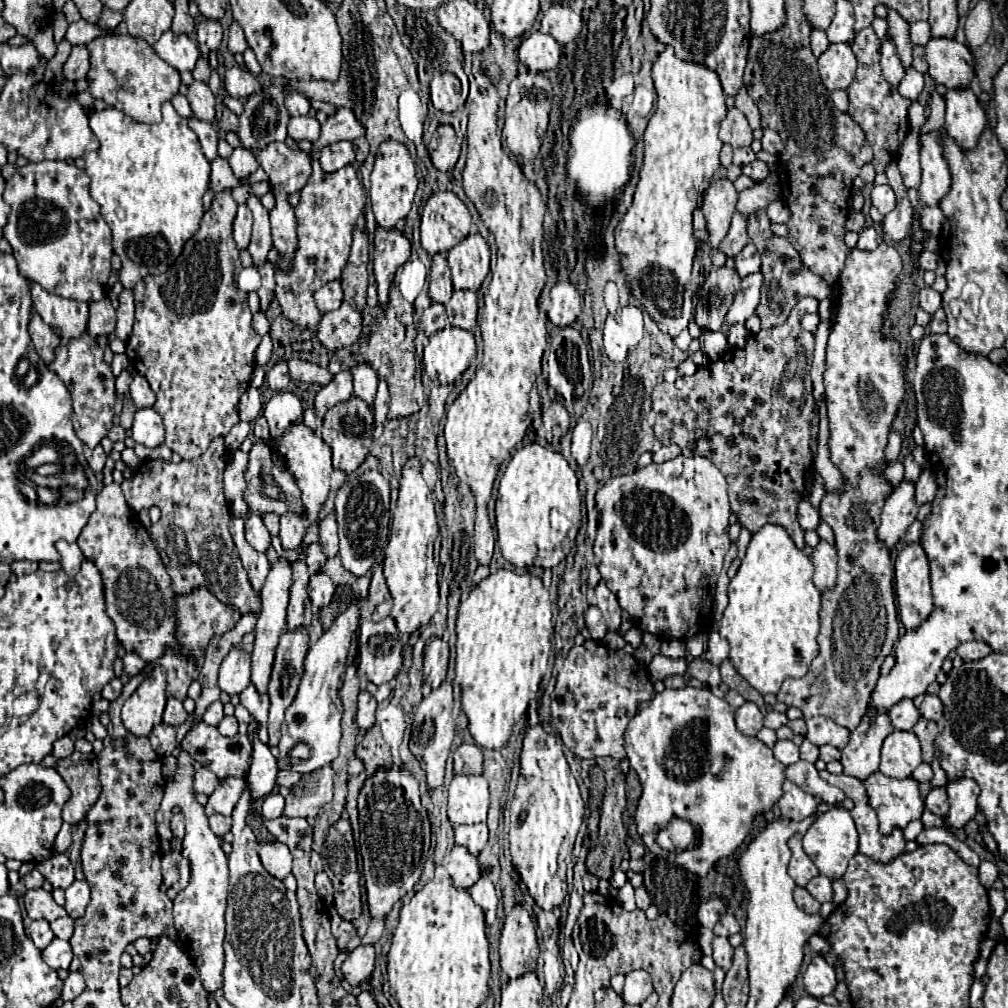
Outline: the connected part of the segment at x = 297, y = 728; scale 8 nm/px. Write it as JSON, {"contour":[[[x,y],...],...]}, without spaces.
{"contour":[[[353,598],[349,608],[337,616],[333,626],[313,644],[305,658],[305,674],[299,684],[299,692],[285,712],[285,720],[281,726],[281,742],[279,742],[279,758],[277,766],[279,770],[293,770],[299,774],[309,774],[317,768],[329,766],[339,748],[341,740],[341,702],[337,698],[337,686],[345,672],[347,652],[351,646],[351,640],[357,632],[359,614],[361,614],[363,600]]]}

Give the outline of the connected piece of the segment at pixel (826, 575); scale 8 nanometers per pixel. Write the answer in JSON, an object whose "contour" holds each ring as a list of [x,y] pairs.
{"contour":[[[819,540],[819,544],[813,548],[811,560],[813,560],[813,566],[815,566],[813,584],[821,592],[835,588],[835,582],[837,582],[837,560],[839,560],[835,546],[831,546],[825,540]]]}

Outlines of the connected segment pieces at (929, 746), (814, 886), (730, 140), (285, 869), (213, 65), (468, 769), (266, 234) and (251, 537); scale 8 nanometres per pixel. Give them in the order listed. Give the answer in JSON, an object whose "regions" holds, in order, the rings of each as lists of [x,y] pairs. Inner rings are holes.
{"regions":[[[[919,718],[919,722],[915,724],[915,728],[913,728],[913,732],[915,732],[915,736],[919,738],[919,742],[921,742],[921,752],[923,752],[923,762],[931,762],[931,758],[933,758],[933,752],[935,752],[935,738],[937,738],[937,734],[939,734],[939,728],[937,728],[937,724],[933,722],[933,720],[927,720],[927,718]]],[[[815,876],[805,888],[807,888],[809,894],[811,894],[815,900],[819,900],[821,904],[823,904],[823,902],[831,902],[831,898],[833,898],[831,880],[829,880],[827,876]]],[[[731,108],[725,116],[725,120],[721,122],[721,130],[719,130],[719,138],[725,144],[731,144],[733,148],[741,148],[741,146],[751,146],[753,142],[753,130],[747,122],[747,118],[743,116],[741,110]]],[[[281,842],[261,844],[259,858],[271,876],[283,880],[287,874],[291,874],[291,860],[293,858],[291,858],[291,852],[285,844],[281,844]]],[[[211,52],[209,54],[209,64],[211,69],[211,74],[208,82],[208,86],[214,94],[217,94],[218,90],[221,87],[222,80],[218,74],[218,59],[217,53]]],[[[463,742],[455,754],[455,774],[481,774],[483,768],[483,752],[477,744]]],[[[249,194],[247,198],[247,206],[253,212],[253,236],[251,236],[251,244],[249,244],[249,252],[253,258],[253,266],[259,266],[267,260],[267,254],[271,250],[271,228],[269,228],[269,210],[263,208],[259,196]]],[[[253,512],[247,522],[245,522],[245,538],[247,542],[257,550],[257,552],[265,552],[269,542],[271,542],[271,534],[265,528],[261,516],[257,512]]]]}

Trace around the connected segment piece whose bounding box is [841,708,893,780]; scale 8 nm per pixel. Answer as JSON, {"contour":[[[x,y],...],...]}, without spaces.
{"contour":[[[869,708],[859,728],[851,734],[849,744],[841,750],[841,764],[847,776],[867,780],[879,770],[879,752],[883,740],[893,732],[887,714],[877,714]]]}

